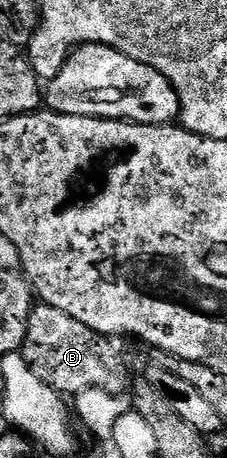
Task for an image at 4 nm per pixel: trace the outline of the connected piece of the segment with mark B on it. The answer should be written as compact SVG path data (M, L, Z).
M43 303L33 304L22 350L30 371L61 395L75 395L87 389L123 394L129 388L128 365L113 338L78 323L66 311Z

